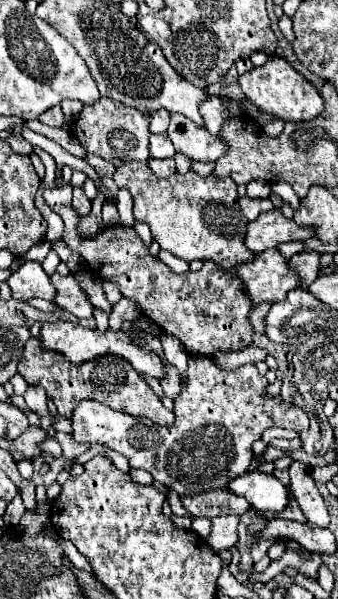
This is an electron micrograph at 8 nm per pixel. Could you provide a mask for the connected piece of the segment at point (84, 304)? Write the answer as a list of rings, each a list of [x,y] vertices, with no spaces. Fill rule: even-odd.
[[[58,273],[50,275],[50,281],[56,285],[58,289],[58,305],[70,313],[74,313],[80,319],[90,319],[92,317],[92,303],[88,299],[88,295],[84,293],[84,289],[80,287],[80,283],[68,275],[68,277],[60,277]]]

